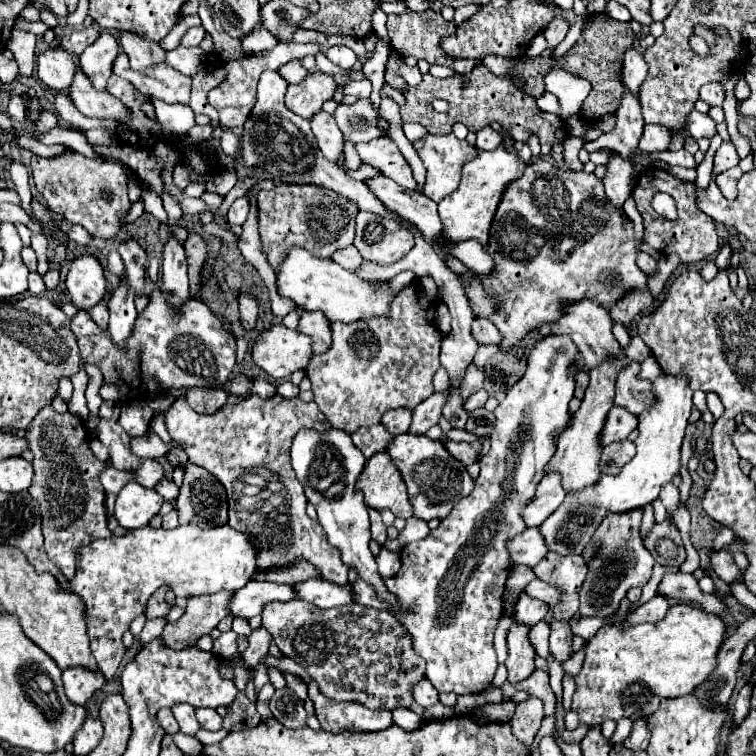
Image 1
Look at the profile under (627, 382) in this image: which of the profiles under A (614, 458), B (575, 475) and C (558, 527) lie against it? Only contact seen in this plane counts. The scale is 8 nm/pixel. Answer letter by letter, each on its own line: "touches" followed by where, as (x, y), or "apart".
A: apart
B: touches (617, 379)
C: touches (651, 401)

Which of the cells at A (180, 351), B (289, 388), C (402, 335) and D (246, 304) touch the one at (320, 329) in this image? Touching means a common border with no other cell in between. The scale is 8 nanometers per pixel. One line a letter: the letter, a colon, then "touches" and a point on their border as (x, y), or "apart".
A: apart
B: apart
C: touches (330, 342)
D: apart

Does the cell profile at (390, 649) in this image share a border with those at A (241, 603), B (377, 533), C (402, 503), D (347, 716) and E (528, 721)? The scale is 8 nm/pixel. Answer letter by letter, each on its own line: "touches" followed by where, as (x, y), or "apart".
A: touches (276, 601)
B: apart
C: apart
D: touches (346, 700)
E: apart

